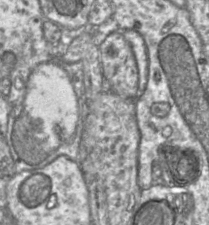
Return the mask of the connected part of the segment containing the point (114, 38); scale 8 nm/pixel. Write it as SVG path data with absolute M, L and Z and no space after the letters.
M122 31L111 32L98 46L105 89L125 99L138 97L138 68Z

